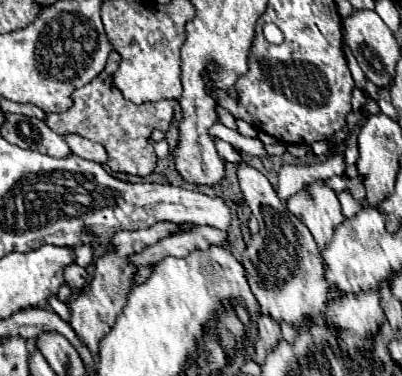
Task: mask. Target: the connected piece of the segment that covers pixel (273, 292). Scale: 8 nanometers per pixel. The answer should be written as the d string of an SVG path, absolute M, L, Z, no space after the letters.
M240 163L238 181L252 215L260 223L260 231L252 235L240 261L260 313L269 314L277 322L283 320L295 328L300 327L303 317L317 319L326 311L328 301L344 297L340 289L326 281L326 267L322 263L320 247L316 245L308 227L296 215L290 215L290 211L282 205L278 193L260 171Z

